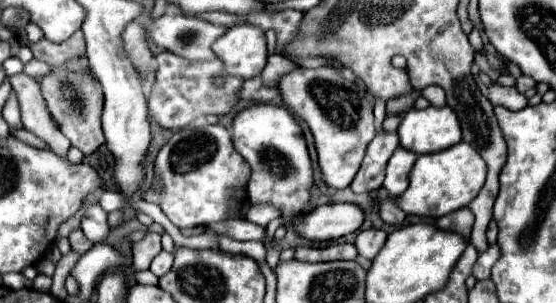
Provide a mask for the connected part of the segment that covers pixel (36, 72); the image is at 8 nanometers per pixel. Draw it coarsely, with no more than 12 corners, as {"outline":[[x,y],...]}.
{"outline":[[33,58],[25,63],[25,73],[39,81],[53,67]]}

